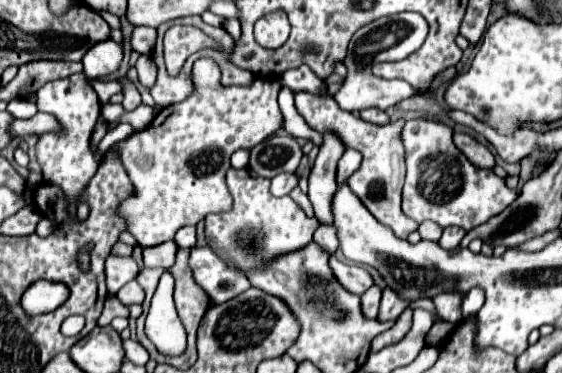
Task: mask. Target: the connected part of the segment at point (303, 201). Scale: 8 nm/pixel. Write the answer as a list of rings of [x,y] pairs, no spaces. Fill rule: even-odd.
[[[298,186],[292,190],[289,196],[304,210],[308,217],[314,217],[313,206],[307,194],[303,193]]]

